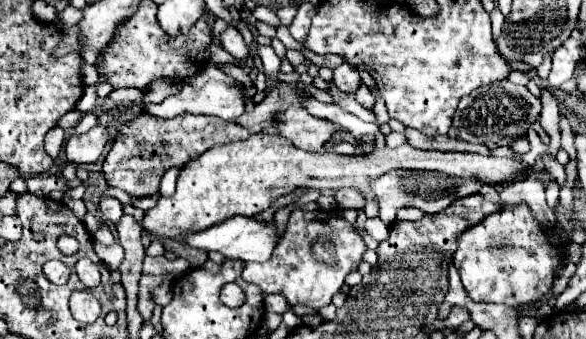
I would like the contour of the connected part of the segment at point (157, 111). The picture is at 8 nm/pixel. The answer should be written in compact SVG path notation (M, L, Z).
M217 64L207 66L205 70L197 72L193 78L187 78L181 92L171 94L159 104L141 104L145 112L157 116L157 118L175 118L177 114L207 114L207 116L217 116L221 120L235 120L245 112L245 98L241 94L241 88L233 84L233 78L227 76L225 72L219 70Z

